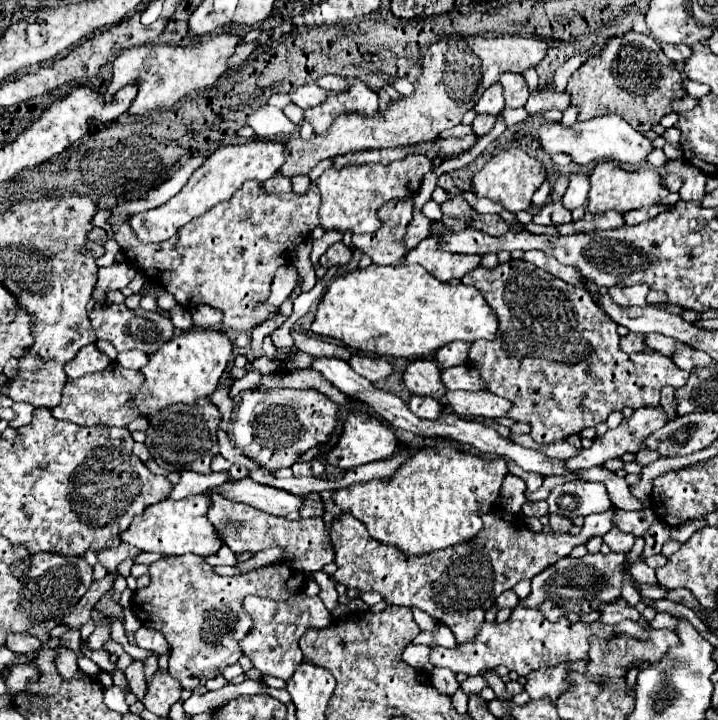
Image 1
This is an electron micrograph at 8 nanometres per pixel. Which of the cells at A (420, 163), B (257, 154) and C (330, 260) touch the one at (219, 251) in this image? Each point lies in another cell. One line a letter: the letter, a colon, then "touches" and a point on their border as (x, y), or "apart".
A: touches (320, 204)
B: touches (188, 221)
C: apart

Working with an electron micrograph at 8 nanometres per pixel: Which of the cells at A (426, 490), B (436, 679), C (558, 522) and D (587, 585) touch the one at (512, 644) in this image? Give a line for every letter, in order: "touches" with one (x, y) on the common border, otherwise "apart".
A: apart
B: touches (447, 668)
C: apart
D: touches (542, 612)

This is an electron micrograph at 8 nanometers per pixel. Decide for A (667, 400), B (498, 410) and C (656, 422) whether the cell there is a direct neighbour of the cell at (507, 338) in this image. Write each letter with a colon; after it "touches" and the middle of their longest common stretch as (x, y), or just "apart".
A: touches (663, 387)
B: touches (501, 396)
C: touches (646, 406)

